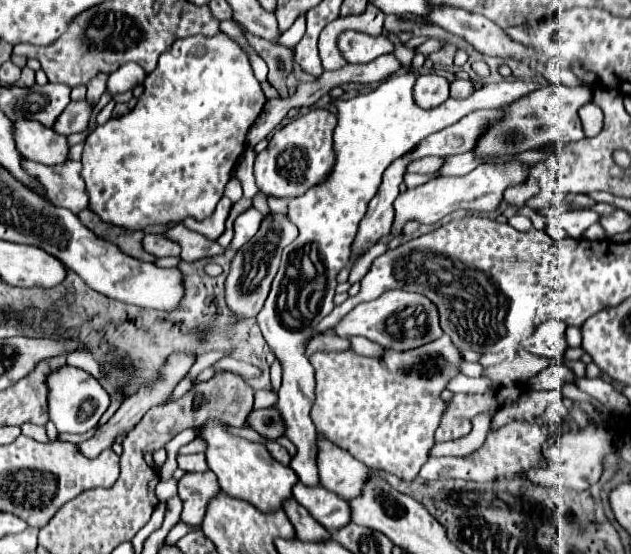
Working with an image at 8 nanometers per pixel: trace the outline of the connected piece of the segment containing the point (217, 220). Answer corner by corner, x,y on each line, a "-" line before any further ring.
224,197
224,199
218,203
216,211
214,211
208,219
204,219
204,221
186,219
186,223
184,223
184,225
186,225
190,231
196,231
196,233
204,235
206,239
216,241
216,239
224,233
224,223
226,223
226,219
228,219
230,207
232,207
232,201
230,201
228,197

